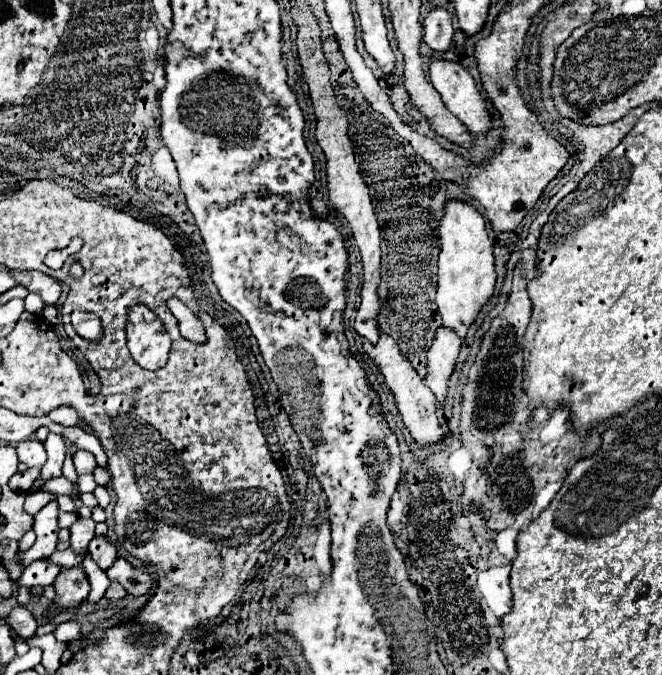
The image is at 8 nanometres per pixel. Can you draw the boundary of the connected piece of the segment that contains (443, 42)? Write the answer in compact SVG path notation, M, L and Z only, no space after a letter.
M432 9L428 13L428 17L424 19L424 43L438 51L438 53L446 53L450 51L450 43L454 37L454 27L452 27L452 17L446 9Z

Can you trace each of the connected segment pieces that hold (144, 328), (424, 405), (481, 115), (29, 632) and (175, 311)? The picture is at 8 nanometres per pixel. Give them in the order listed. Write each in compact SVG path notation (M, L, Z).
M132 303L132 307L128 307L126 337L128 351L140 367L156 371L166 365L172 339L164 323L144 303Z
M382 333L378 345L370 345L368 341L364 341L364 343L366 343L364 349L366 349L368 357L382 371L384 381L386 381L386 387L392 391L396 409L398 409L398 413L400 413L406 429L410 431L414 443L418 447L428 447L428 445L440 443L446 437L446 433L442 431L442 427L438 423L438 417L436 417L436 399L434 399L432 391L428 391L428 387L424 385L424 381L418 377L418 373L414 371L414 367L410 365L410 361L400 353L396 341L392 337L388 337L388 335Z
M432 59L430 63L430 79L434 89L442 95L444 105L466 125L466 129L474 135L486 135L492 129L492 115L484 105L484 99L480 91L476 89L476 83L472 75L460 65L460 63L450 63L442 59Z
M16 605L12 609L12 613L8 615L8 625L12 627L12 633L20 639L30 639L34 637L36 629L38 629L38 623L36 619L32 617L32 613L28 609L24 609L22 605Z
M170 297L166 301L166 305L172 311L172 315L178 319L182 337L186 337L192 343L206 343L206 335L204 335L204 327L200 323L200 319L180 299Z

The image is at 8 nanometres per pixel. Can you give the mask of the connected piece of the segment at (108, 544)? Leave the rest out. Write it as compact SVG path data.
M94 537L88 545L90 549L90 557L102 567L108 569L112 567L112 563L118 559L118 549L116 545L108 539L108 537Z

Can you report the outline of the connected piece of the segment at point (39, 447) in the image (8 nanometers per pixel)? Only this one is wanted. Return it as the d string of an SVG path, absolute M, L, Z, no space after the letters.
M28 439L16 445L16 453L18 453L18 461L24 463L26 467L42 467L46 463L46 449L40 441Z

